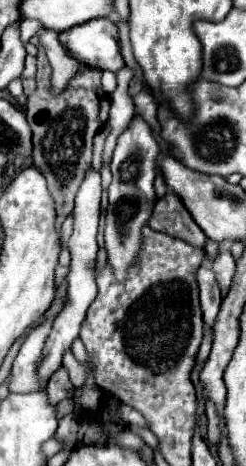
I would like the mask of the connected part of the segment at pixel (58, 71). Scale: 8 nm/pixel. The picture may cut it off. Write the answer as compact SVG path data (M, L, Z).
M42 29L38 33L44 51L48 55L48 61L52 63L52 77L50 77L50 93L64 93L66 87L70 85L70 81L82 71L82 69L92 69L90 65L74 59L68 55L68 51L60 45L58 41L58 33L54 31L46 31Z

